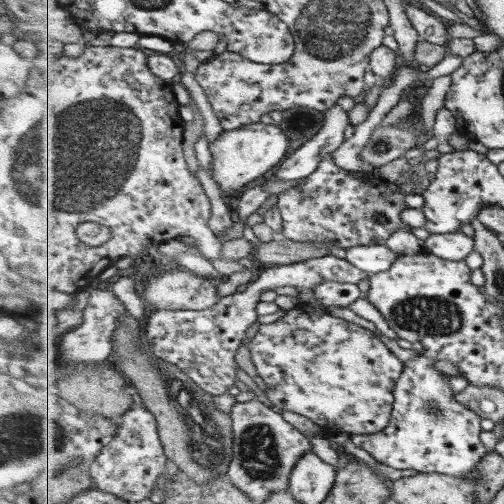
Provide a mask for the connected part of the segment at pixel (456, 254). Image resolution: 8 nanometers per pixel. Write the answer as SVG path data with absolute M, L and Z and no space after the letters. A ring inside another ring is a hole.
M454 233L430 235L425 241L426 250L445 260L465 260L475 250L475 240L467 234Z

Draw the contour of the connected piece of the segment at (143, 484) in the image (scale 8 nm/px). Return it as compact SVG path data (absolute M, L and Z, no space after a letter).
M143 403L143 407L134 407L117 419L120 427L117 437L101 451L97 460L90 464L96 489L110 492L125 501L138 503L151 496L153 488L160 487L167 476L168 457L161 441L156 416Z

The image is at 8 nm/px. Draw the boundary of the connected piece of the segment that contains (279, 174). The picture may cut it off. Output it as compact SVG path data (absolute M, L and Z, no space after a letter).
M333 106L324 112L321 130L303 143L299 150L291 153L268 177L279 180L299 180L313 174L320 162L331 152L335 152L343 140L345 130L350 125L350 111L341 106Z

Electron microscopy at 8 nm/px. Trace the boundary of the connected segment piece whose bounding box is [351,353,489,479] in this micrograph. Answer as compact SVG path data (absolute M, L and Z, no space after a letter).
M418 354L404 363L404 374L394 391L394 409L389 426L375 434L355 434L351 441L378 463L397 470L440 474L475 479L481 460L489 450L481 442L481 415L456 400L443 373L433 368L433 360Z

